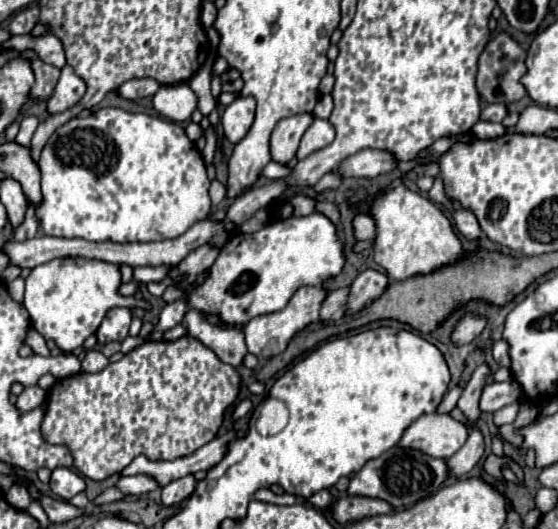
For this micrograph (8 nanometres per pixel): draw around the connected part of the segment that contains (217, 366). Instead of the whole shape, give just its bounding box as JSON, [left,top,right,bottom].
[43,336,239,480]

